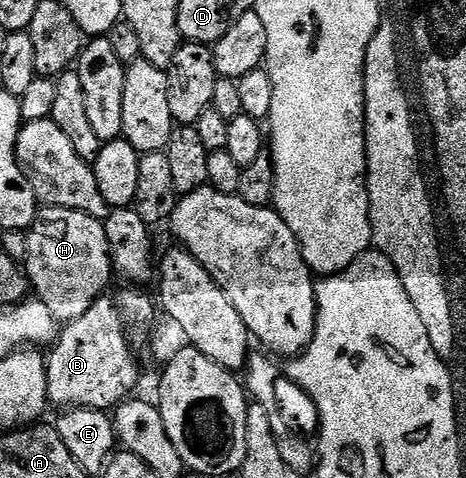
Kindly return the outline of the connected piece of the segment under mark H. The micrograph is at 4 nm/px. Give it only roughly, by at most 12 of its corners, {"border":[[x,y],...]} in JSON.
{"border":[[41,207],[24,269],[59,323],[113,279],[105,223]]}

